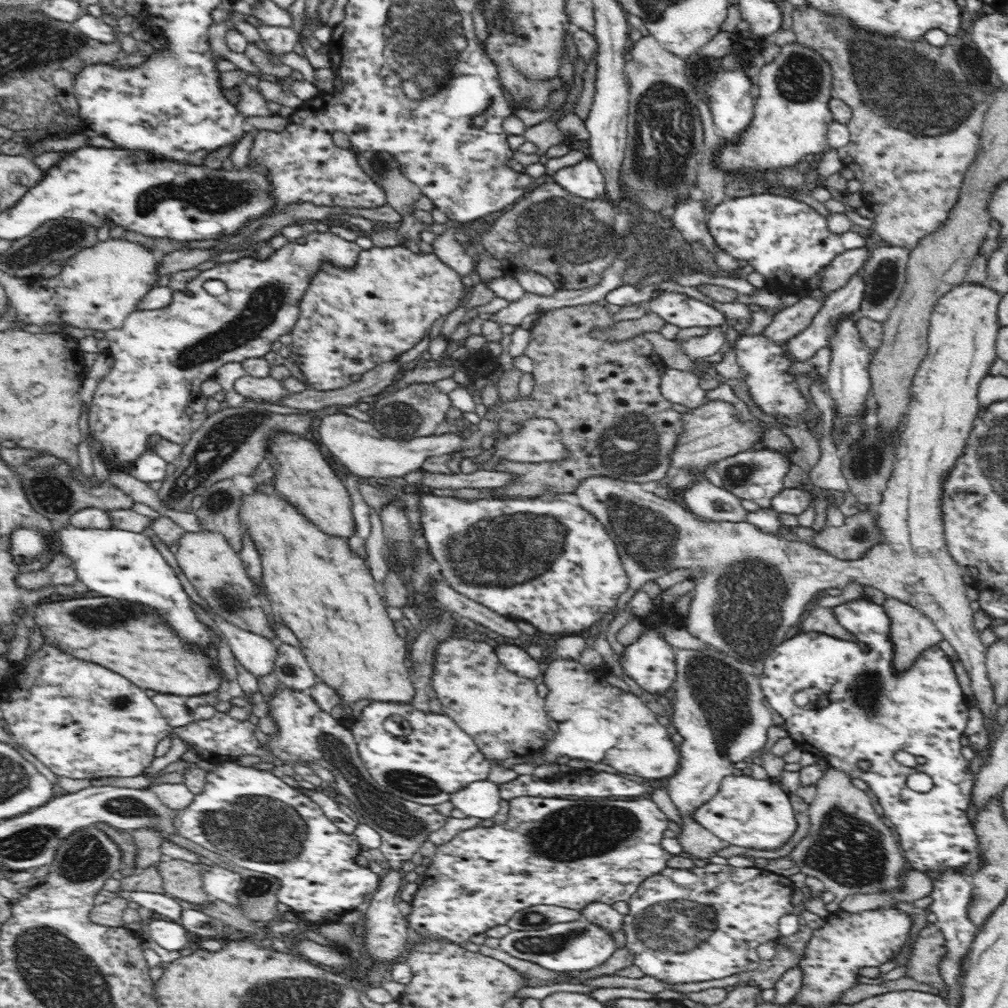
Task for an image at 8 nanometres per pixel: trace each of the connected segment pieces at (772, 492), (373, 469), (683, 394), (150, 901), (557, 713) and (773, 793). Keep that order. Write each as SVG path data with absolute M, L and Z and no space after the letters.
M762 447L761 449L750 449L749 451L744 451L744 452L739 452L738 454L735 454L734 456L729 456L729 458L726 458L724 460L722 460L721 462L718 462L716 463L716 471L718 471L718 474L720 475L720 477L722 478L723 480L723 487L724 489L730 491L732 494L736 495L736 497L738 497L740 500L741 499L744 499L744 500L752 500L752 502L755 502L756 504L758 504L762 509L772 509L776 512L777 514L777 517L778 519L780 519L780 523L783 525L784 528L789 528L789 527L796 527L799 525L799 522L798 522L798 519L796 517L796 515L794 514L786 514L786 512L777 512L774 508L772 508L771 504L772 504L772 499L774 498L774 496L776 496L778 494L778 492L780 492L781 490L784 490L784 483L782 483L784 481L784 478L786 477L786 474L789 472L789 469L791 468L791 461L790 461L790 458L789 458L789 455L788 455L788 452L780 452L778 450L772 450L772 449L769 449L768 447Z
M333 411L322 418L318 434L319 443L324 444L351 474L358 477L404 478L413 471L422 470L424 461L431 456L454 453L462 446L462 438L451 433L399 442L382 435L371 423Z
M668 369L661 375L658 388L664 399L673 406L685 407L692 411L707 404L707 394L698 385L698 376L689 372Z
M120 891L119 897L126 902L135 902L148 909L150 912L155 912L162 917L168 917L168 920L182 925L182 906L168 894L154 894L146 892L127 892Z
M558 657L555 664L546 668L540 679L548 687L544 699L549 718L558 722L558 728L578 728L582 732L600 730L604 722L608 722L612 724L616 744L607 750L606 756L626 756L628 760L604 758L604 764L610 764L624 774L635 774L649 780L671 777L679 767L678 748L670 739L671 730L660 725L656 714L646 707L646 699L612 686L607 679L605 676L594 676L577 660Z
M750 775L725 776L717 794L694 810L692 817L724 842L754 850L778 850L794 836L798 826L790 796L778 781L770 777L758 780Z

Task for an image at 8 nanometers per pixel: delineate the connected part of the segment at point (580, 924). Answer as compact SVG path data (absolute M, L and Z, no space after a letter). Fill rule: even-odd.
M580 919L574 922L560 922L543 929L514 930L500 938L498 947L514 958L527 960L559 973L589 971L613 956L617 950L612 933L598 924Z

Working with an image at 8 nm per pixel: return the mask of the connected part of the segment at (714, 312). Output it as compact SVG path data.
M664 292L657 299L648 301L645 306L648 311L661 316L665 322L676 324L680 328L710 328L726 323L726 315L714 306L682 293Z

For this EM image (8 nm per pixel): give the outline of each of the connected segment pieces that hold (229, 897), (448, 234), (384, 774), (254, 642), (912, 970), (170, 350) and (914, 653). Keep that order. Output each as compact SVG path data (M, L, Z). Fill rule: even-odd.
M211 867L209 871L201 873L203 879L203 890L211 899L223 900L232 907L239 904L237 893L241 877L238 873L222 867Z
M445 228L445 232L437 235L431 245L433 247L432 252L444 264L456 270L460 277L466 276L471 270L474 270L474 260L464 252L464 247L456 240L452 228Z
M374 702L362 710L360 720L354 721L350 728L363 765L369 770L371 777L382 786L384 791L392 793L395 797L411 800L418 804L434 806L448 802L450 794L466 788L471 782L486 780L491 770L491 763L486 760L484 753L474 742L473 736L464 732L448 715L420 711L410 702L406 704L386 704ZM390 716L402 716L412 724L412 732L404 736L392 736L384 730L384 720Z
M220 616L213 617L218 630L226 636L235 660L256 679L274 672L274 658L278 654L278 641L256 635L232 625Z
M928 922L914 942L905 976L944 991L945 982L939 972L939 964L946 952L946 939L942 931L936 924Z
M329 231L307 233L301 241L289 240L267 258L252 254L204 270L187 282L181 291L173 290L170 306L156 310L136 309L126 317L122 328L106 331L108 353L113 356L114 363L95 390L90 408L89 430L92 438L102 444L103 450L99 455L110 466L110 471L116 472L118 464L136 462L144 455L147 440L152 434L158 434L162 440L171 442L173 449L179 449L194 432L194 424L185 408L201 395L200 384L214 379L216 370L228 362L241 363L270 352L274 340L284 334L291 334L300 314L300 300L306 294L314 272L318 272L324 262L338 268L354 268L360 251L361 248L355 242L342 239ZM206 280L222 280L227 286L226 298L209 294L202 287L202 282Z
M886 596L882 606L890 620L890 639L894 643L894 670L907 671L922 651L933 647L944 635L922 611Z

